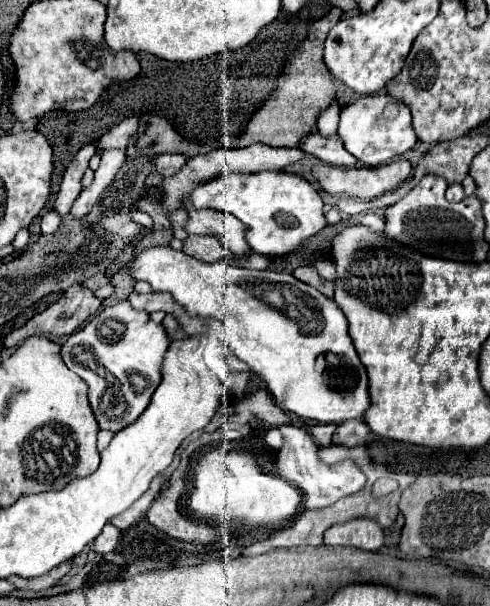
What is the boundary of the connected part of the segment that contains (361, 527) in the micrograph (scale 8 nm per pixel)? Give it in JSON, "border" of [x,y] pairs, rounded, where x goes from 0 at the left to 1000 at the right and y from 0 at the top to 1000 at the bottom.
{"border":[[[722,856],[673,870],[661,880],[661,899],[710,899],[743,909],[771,909],[784,899],[784,876],[767,860]]]}

